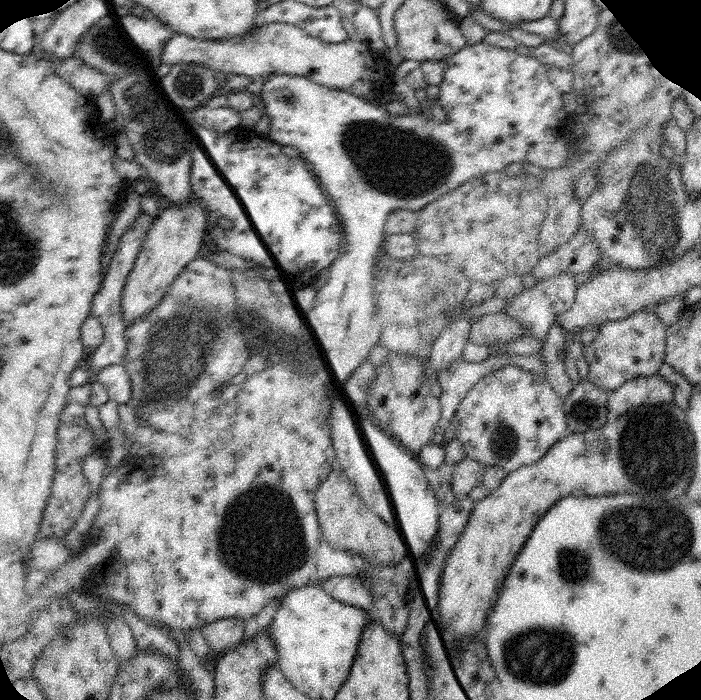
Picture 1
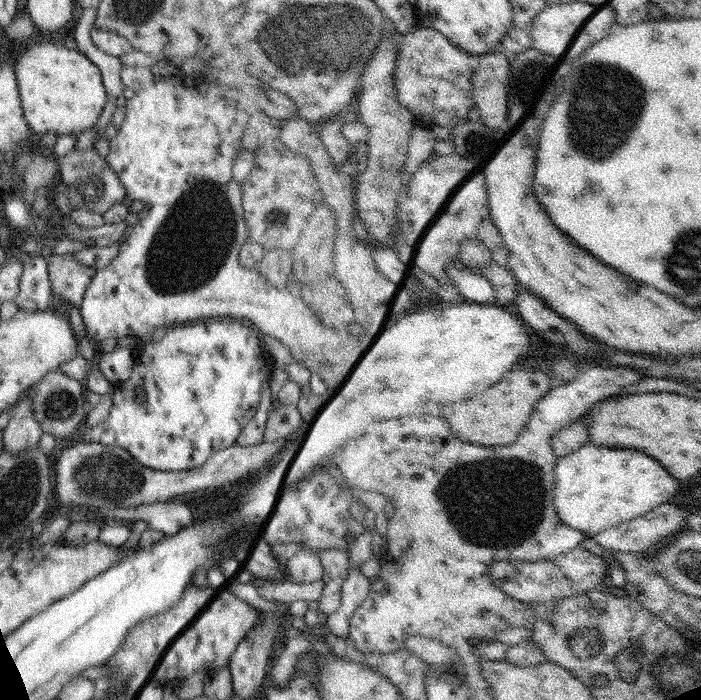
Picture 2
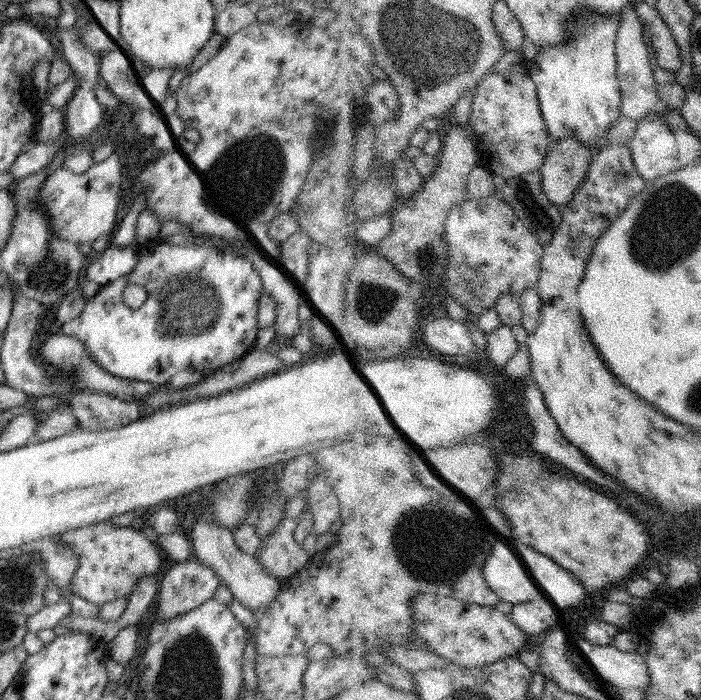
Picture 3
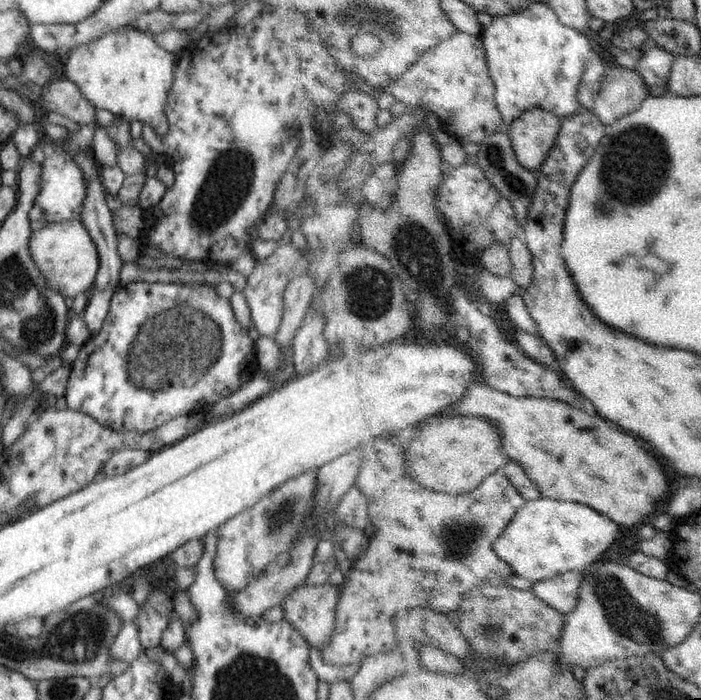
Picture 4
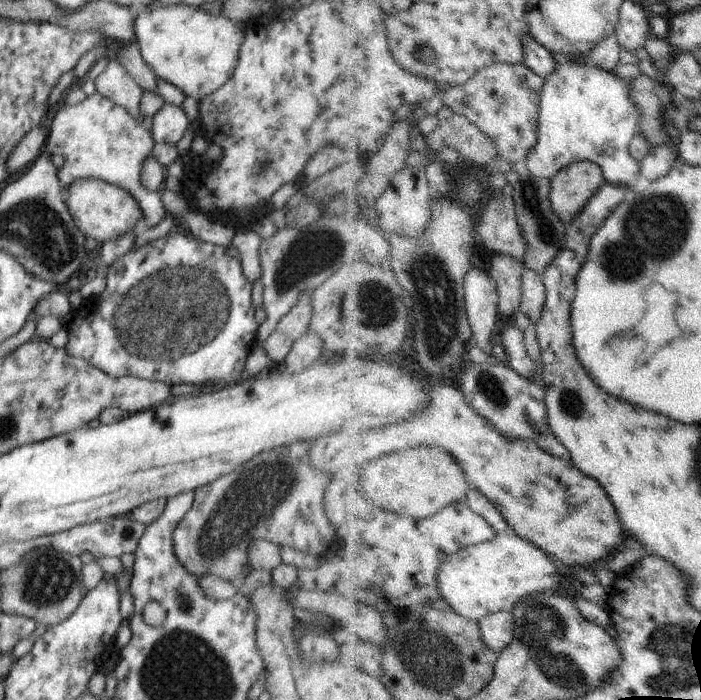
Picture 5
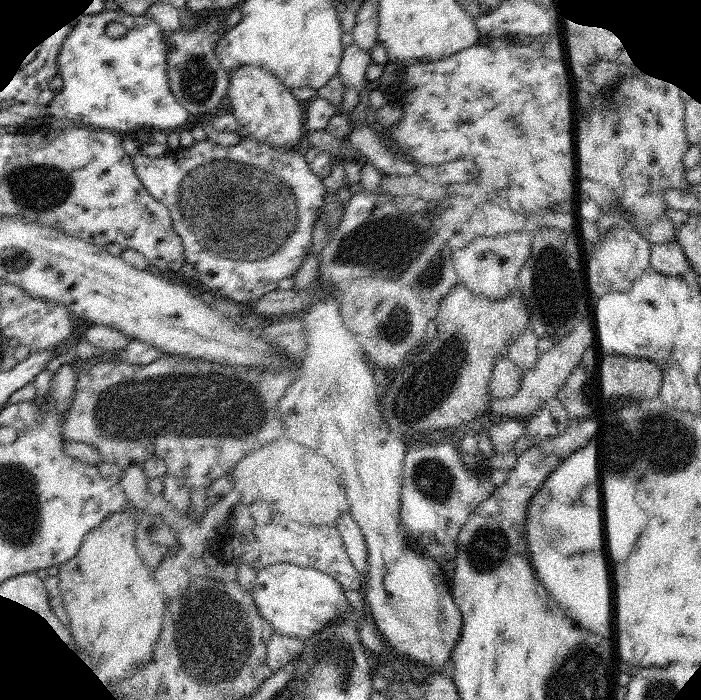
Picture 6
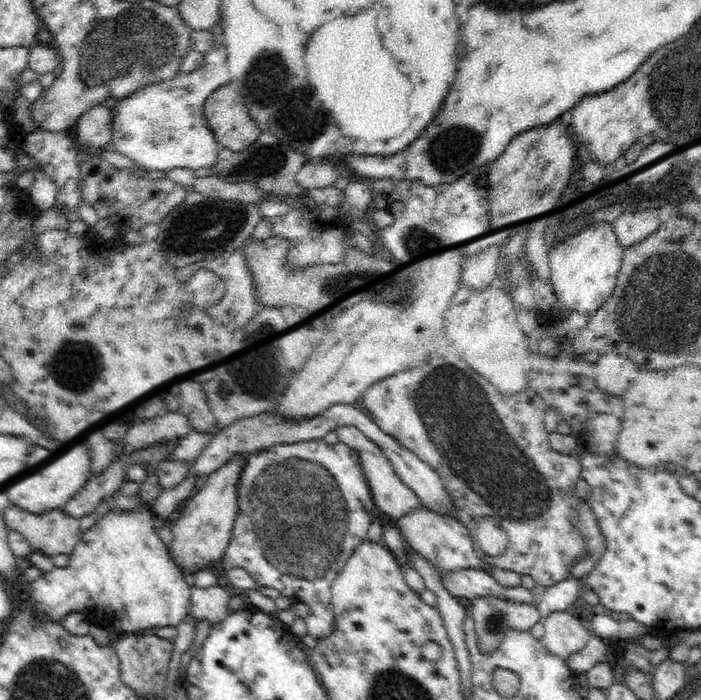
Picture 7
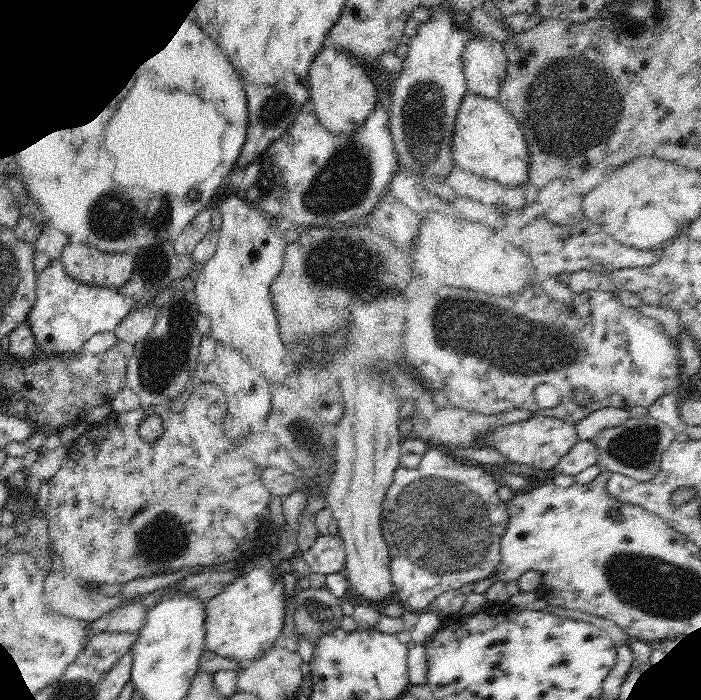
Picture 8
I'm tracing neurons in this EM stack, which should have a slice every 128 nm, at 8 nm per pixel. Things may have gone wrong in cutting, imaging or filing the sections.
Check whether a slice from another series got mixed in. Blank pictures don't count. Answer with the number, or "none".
none

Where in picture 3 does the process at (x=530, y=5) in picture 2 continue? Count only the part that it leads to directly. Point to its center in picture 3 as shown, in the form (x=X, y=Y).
(x=636, y=75)

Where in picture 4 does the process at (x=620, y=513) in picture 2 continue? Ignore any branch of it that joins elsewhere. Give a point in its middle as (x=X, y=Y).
(x=548, y=538)

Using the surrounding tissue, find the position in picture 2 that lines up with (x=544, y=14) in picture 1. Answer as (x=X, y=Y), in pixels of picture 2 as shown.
(x=92, y=64)

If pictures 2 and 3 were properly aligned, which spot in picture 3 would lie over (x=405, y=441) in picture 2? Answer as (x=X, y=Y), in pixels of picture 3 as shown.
(x=385, y=459)

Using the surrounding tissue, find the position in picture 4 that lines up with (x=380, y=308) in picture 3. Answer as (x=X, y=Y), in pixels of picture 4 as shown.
(x=381, y=293)

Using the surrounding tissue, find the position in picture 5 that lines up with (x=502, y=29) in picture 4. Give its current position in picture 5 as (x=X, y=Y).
(x=561, y=64)

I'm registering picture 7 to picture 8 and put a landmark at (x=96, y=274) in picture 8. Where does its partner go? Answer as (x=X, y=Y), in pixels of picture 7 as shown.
(x=227, y=122)

